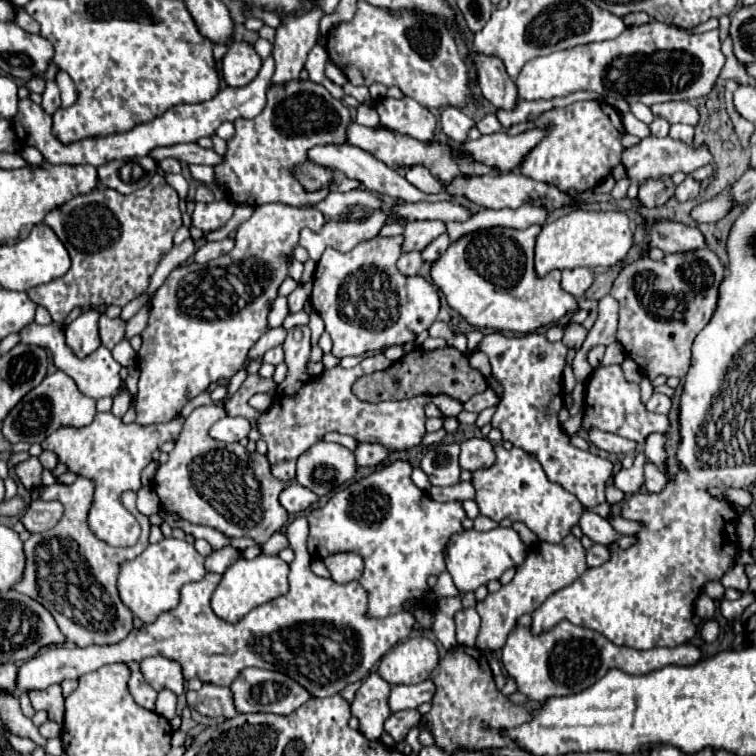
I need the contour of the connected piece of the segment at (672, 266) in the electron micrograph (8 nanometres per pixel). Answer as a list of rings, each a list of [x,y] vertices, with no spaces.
[[[703,247],[689,253],[665,255],[661,261],[643,257],[641,261],[627,265],[619,273],[611,289],[611,295],[621,305],[617,341],[623,345],[625,353],[645,371],[649,379],[655,379],[657,375],[679,377],[679,379],[685,377],[691,363],[691,343],[697,337],[697,333],[709,323],[709,317],[717,307],[717,285],[725,275],[723,271],[725,267],[721,265],[719,257],[709,247]]]

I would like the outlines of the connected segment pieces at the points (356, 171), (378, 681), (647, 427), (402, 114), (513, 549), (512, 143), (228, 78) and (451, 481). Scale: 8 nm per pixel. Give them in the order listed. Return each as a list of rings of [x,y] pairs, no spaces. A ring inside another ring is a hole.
[[[317,145],[313,149],[307,151],[307,157],[319,165],[325,165],[333,171],[339,171],[343,175],[347,175],[349,179],[357,179],[361,181],[369,191],[373,193],[381,193],[381,195],[389,195],[389,197],[395,197],[395,199],[401,199],[401,201],[443,201],[445,197],[449,197],[449,193],[441,191],[437,195],[425,195],[421,193],[417,187],[413,187],[411,183],[407,183],[407,179],[403,175],[399,175],[395,169],[387,167],[383,161],[377,161],[371,153],[365,153],[353,145]]]
[[[369,673],[351,703],[351,715],[361,721],[361,733],[371,741],[381,737],[385,717],[391,713],[387,705],[389,689],[391,685],[379,673]]]
[[[609,365],[609,367],[597,369],[591,375],[589,383],[587,383],[587,391],[585,391],[585,419],[583,419],[581,429],[589,431],[589,427],[597,427],[601,431],[617,433],[621,437],[627,437],[627,439],[643,445],[647,435],[665,433],[669,429],[669,419],[664,414],[649,413],[645,409],[645,405],[641,403],[639,385],[637,383],[629,383],[623,377],[623,371],[621,371],[619,365]]]
[[[383,97],[375,101],[373,107],[381,117],[381,127],[401,135],[409,135],[425,143],[433,141],[437,121],[427,107],[419,105],[411,97],[403,97],[403,99]]]
[[[495,527],[485,533],[469,529],[469,531],[461,531],[449,539],[447,553],[445,553],[445,565],[453,577],[453,583],[459,589],[459,593],[469,593],[493,579],[499,579],[503,575],[503,571],[507,571],[511,567],[519,567],[525,561],[525,557],[527,557],[527,547],[515,529]]]
[[[533,127],[517,135],[505,131],[481,135],[477,141],[465,141],[463,145],[453,145],[457,153],[473,157],[473,161],[493,167],[497,173],[509,173],[519,169],[527,153],[547,135],[547,129]]]
[[[233,41],[229,45],[229,51],[223,57],[223,69],[221,69],[223,79],[229,87],[247,85],[249,81],[253,81],[259,69],[261,69],[261,57],[257,55],[251,43]]]
[[[433,445],[421,459],[421,469],[427,473],[431,485],[457,485],[459,483],[459,445]]]

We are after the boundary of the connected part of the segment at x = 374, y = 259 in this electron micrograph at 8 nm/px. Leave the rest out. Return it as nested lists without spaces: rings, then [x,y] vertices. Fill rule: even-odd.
[[[373,237],[349,253],[325,249],[313,277],[311,303],[325,321],[325,331],[333,339],[335,357],[341,359],[405,345],[435,323],[439,313],[435,287],[419,275],[401,277],[395,267],[399,255],[401,237]]]

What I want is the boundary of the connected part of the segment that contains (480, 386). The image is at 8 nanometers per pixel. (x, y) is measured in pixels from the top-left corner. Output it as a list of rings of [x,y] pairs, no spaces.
[[[443,347],[435,351],[411,351],[399,361],[395,361],[389,369],[377,371],[371,375],[363,375],[355,385],[353,393],[361,401],[393,401],[393,399],[409,399],[415,395],[437,395],[445,393],[461,403],[465,403],[475,393],[483,393],[487,389],[485,377],[469,365],[469,357],[455,347]]]

